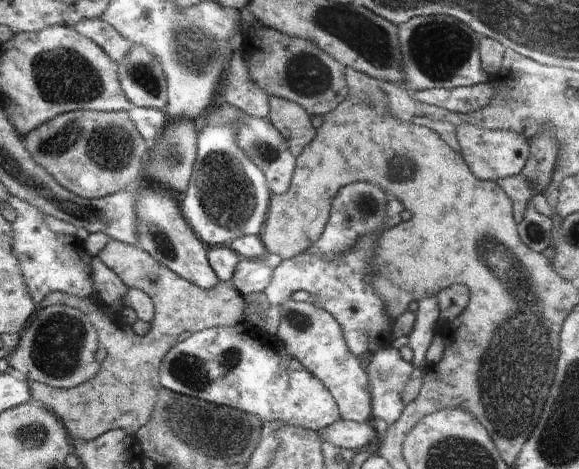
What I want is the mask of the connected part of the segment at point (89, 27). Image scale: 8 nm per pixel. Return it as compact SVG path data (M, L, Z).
M95 18L92 20L82 20L72 29L88 36L92 42L102 47L102 50L112 58L116 64L120 64L120 60L130 52L132 43L124 36L120 36L118 31L110 26L107 22Z

